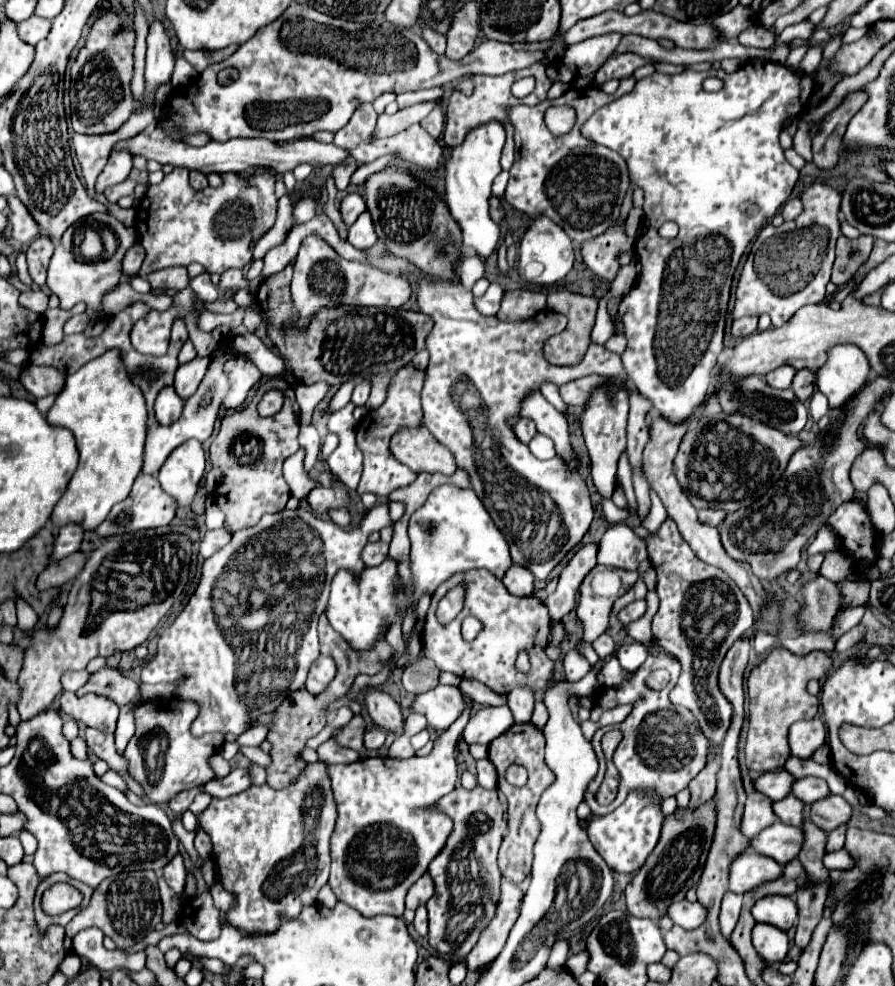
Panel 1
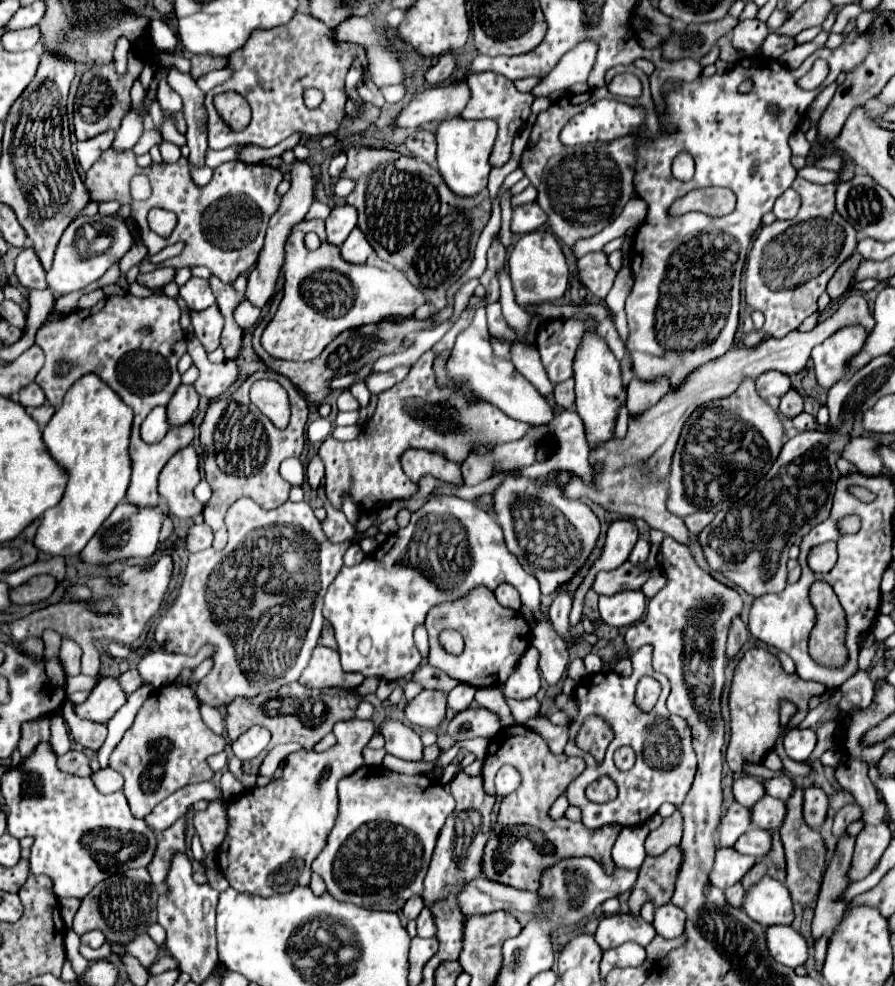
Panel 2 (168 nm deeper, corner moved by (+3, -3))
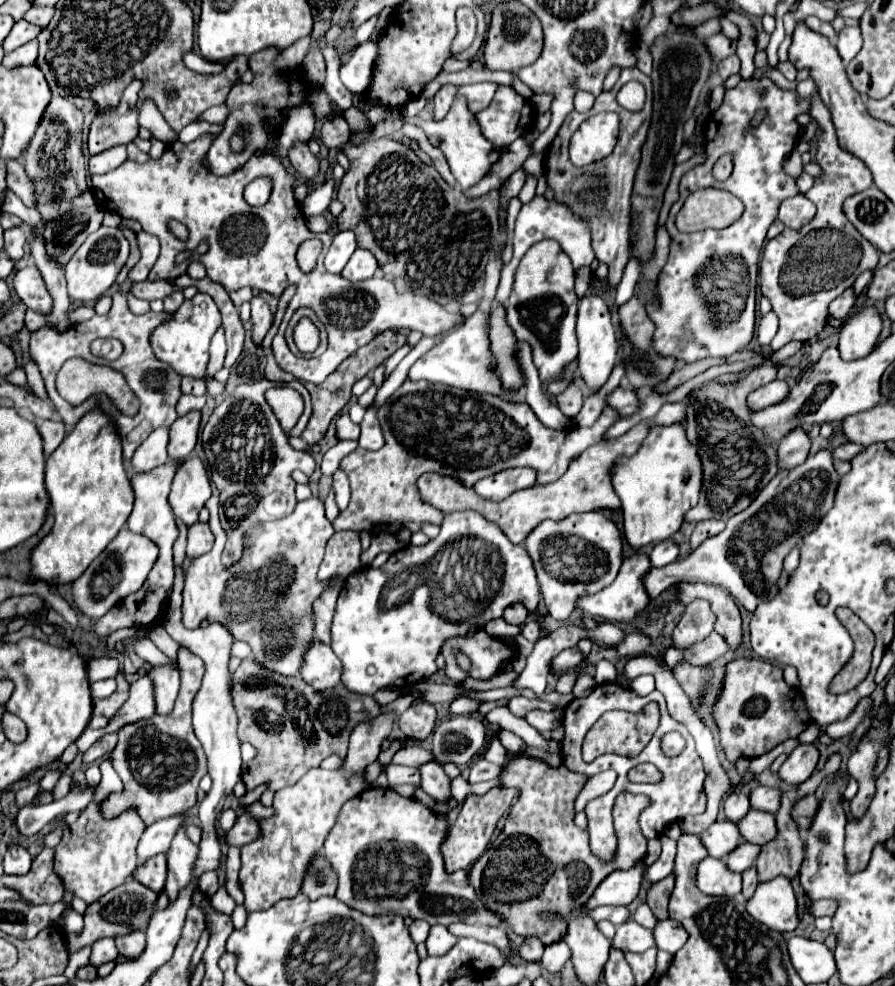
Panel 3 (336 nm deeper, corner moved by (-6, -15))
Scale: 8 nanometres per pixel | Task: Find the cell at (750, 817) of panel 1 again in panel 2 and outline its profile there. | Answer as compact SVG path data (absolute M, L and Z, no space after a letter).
M734 802L732 806L728 806L724 818L720 820L720 844L734 846L736 840L750 828L750 824L750 808Z

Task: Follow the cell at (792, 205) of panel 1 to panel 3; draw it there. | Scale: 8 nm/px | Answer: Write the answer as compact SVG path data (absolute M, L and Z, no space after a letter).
M803 194L791 196L779 206L779 220L789 228L801 228L811 222L815 216L815 204L809 202Z

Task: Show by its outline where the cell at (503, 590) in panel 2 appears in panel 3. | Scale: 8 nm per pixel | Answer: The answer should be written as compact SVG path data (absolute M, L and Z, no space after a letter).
M511 604L509 608L505 608L505 614L503 614L505 622L515 624L515 626L521 626L527 620L527 616L529 616L529 612L523 604Z

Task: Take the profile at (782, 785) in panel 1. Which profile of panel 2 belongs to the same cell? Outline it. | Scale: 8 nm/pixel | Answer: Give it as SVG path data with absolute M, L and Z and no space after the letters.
M742 776L734 782L734 796L742 806L752 806L756 800L760 800L760 796L766 796L764 784L756 776Z

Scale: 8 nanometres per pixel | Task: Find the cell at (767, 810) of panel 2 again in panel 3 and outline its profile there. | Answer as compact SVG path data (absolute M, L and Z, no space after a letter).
M749 810L739 822L737 828L743 836L745 842L763 846L769 840L773 840L777 836L777 826L775 826L775 816L769 812L761 812L761 810Z

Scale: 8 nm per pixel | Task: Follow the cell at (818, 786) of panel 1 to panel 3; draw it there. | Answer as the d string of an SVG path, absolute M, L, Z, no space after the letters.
M757 786L749 792L749 802L751 808L763 810L763 812L771 812L775 814L779 810L779 800L781 800L781 790L775 788L767 788L767 786Z

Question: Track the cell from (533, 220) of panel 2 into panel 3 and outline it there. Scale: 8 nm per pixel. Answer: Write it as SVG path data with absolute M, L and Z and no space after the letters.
M535 196L531 202L523 204L517 220L515 220L515 230L513 230L513 258L511 262L507 262L501 270L501 282L497 288L497 302L505 302L511 294L513 288L513 280L515 280L515 270L519 260L523 258L523 254L535 244L541 242L545 238L555 238L561 248L569 254L573 268L581 268L585 264L591 264L595 260L595 254L591 247L591 235L587 220L577 218L575 212L571 212L569 206L557 202L557 200L547 200L545 196Z

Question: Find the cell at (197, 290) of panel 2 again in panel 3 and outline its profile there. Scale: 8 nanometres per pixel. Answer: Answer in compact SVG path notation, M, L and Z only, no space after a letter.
M197 292L191 300L185 300L177 312L165 324L159 324L151 336L151 348L157 360L169 364L179 376L203 378L209 360L209 342L221 326L221 314L215 300L209 294Z

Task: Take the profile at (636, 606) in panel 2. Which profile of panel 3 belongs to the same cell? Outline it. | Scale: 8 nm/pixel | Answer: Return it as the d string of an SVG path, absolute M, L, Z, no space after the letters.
M643 552L631 554L629 558L623 560L623 566L621 566L619 576L615 578L615 582L611 586L603 588L597 594L585 594L585 596L581 596L577 600L577 608L585 610L593 618L605 618L605 620L615 622L615 624L633 622L637 616L641 616L641 612L645 610L645 606L651 602L651 598L649 598L649 594L645 592L645 586L643 586L645 572L649 572L649 570L651 570L651 560L649 560L647 554L643 554Z

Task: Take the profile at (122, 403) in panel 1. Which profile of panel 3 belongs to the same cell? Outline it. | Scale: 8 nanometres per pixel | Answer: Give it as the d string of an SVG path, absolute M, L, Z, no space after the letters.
M91 410L81 418L49 456L45 490L55 512L55 524L29 556L29 582L69 584L77 580L117 536L133 508L133 488L125 474L121 440L101 410Z

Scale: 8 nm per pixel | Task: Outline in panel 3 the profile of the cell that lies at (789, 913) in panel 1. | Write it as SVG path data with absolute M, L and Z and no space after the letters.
M777 876L769 882L761 882L755 894L747 900L747 912L757 922L777 932L795 930L799 920L791 880L785 876Z

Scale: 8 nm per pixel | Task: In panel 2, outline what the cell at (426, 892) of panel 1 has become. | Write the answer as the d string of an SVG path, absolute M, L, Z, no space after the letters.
M412 896L412 898L404 904L402 914L406 916L406 920L412 920L412 918L416 918L416 916L420 914L422 908L424 908L424 904L422 904L422 896Z

